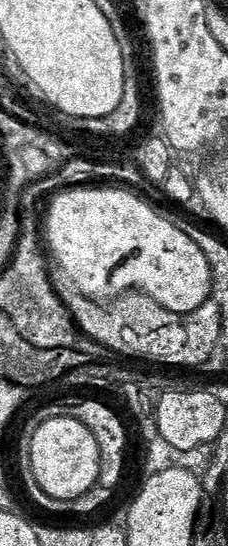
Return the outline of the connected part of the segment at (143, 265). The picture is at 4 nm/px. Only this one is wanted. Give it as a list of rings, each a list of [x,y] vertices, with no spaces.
[[[79,185],[74,189],[64,189],[50,200],[49,206],[45,211],[45,243],[49,248],[49,255],[52,260],[57,262],[58,270],[69,273],[70,282],[77,285],[80,292],[92,297],[114,297],[122,295],[125,291],[137,291],[141,295],[148,295],[157,305],[169,309],[173,313],[188,315],[196,311],[200,305],[208,302],[212,298],[212,261],[208,255],[199,248],[193,240],[186,236],[185,232],[177,229],[177,225],[170,218],[158,215],[149,204],[143,199],[138,199],[131,191],[122,191],[119,185]]]

